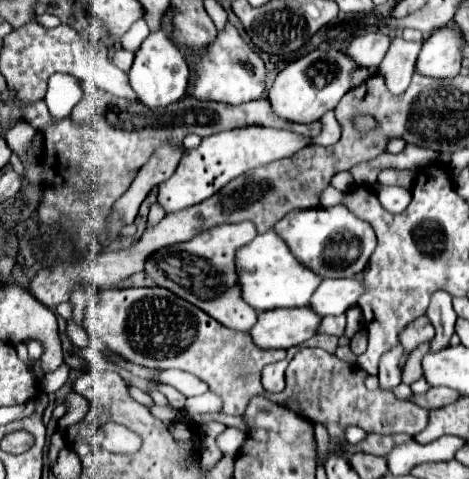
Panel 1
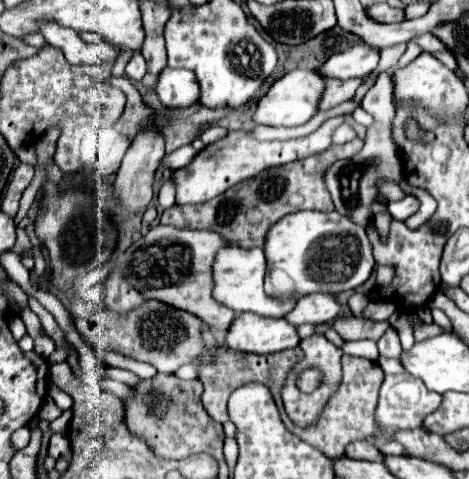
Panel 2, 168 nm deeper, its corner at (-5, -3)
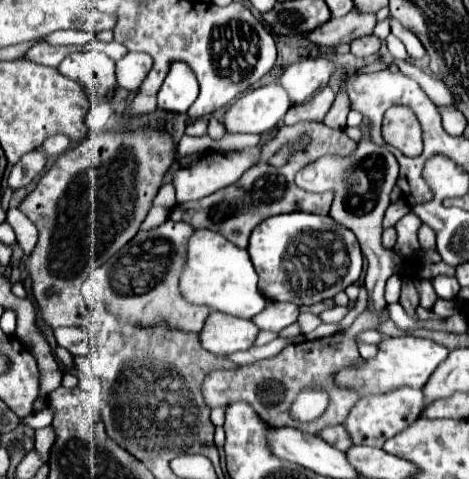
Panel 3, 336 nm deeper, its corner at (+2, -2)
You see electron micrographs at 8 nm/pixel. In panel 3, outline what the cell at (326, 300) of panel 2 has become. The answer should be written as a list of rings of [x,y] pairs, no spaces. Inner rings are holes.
[[[269,302],[265,310],[261,310],[257,316],[253,316],[253,324],[257,324],[259,330],[269,330],[269,332],[281,332],[285,326],[293,324],[297,320],[299,306],[289,304],[289,302]]]

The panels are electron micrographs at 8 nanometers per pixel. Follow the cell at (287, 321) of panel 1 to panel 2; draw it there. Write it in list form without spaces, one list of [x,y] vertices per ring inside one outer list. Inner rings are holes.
[[[240,313],[232,323],[226,345],[256,355],[270,355],[284,349],[298,347],[300,335],[296,325],[288,325],[288,321],[274,317],[260,317],[256,313]]]

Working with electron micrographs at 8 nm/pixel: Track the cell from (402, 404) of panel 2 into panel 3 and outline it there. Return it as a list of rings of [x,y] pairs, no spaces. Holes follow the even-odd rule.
[[[399,388],[387,394],[379,396],[365,396],[357,400],[357,404],[351,408],[349,416],[345,418],[345,430],[349,432],[349,438],[353,444],[365,444],[365,446],[375,446],[381,448],[385,440],[393,438],[395,434],[403,432],[409,424],[413,424],[421,416],[423,408],[423,392],[413,390],[413,388]]]

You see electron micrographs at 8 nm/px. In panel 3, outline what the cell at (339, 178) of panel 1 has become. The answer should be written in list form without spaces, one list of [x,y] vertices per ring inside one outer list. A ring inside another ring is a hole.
[[[361,124],[361,128],[363,128],[363,140],[359,142],[359,148],[355,154],[345,156],[345,158],[323,156],[323,158],[315,160],[313,164],[305,166],[297,174],[295,184],[307,192],[325,192],[327,188],[331,188],[335,192],[335,200],[333,200],[329,214],[333,220],[337,220],[339,224],[343,224],[345,228],[355,232],[355,236],[361,244],[361,252],[369,262],[367,274],[365,274],[365,288],[369,292],[369,308],[381,310],[381,306],[387,306],[387,302],[383,298],[385,282],[401,266],[401,258],[393,250],[385,250],[381,246],[381,232],[383,232],[381,220],[383,220],[387,206],[391,204],[389,194],[399,176],[399,162],[395,160],[395,156],[389,150],[385,150],[369,140],[365,124]]]

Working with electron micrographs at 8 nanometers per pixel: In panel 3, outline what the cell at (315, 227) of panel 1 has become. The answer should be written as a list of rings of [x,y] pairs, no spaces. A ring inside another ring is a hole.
[[[291,212],[291,214],[277,214],[269,220],[263,220],[249,238],[247,246],[249,258],[259,274],[259,290],[267,300],[291,302],[297,306],[311,306],[333,298],[337,292],[345,290],[349,284],[355,284],[363,272],[363,254],[359,250],[359,242],[355,234],[337,224],[331,216],[317,216],[307,212]]]

